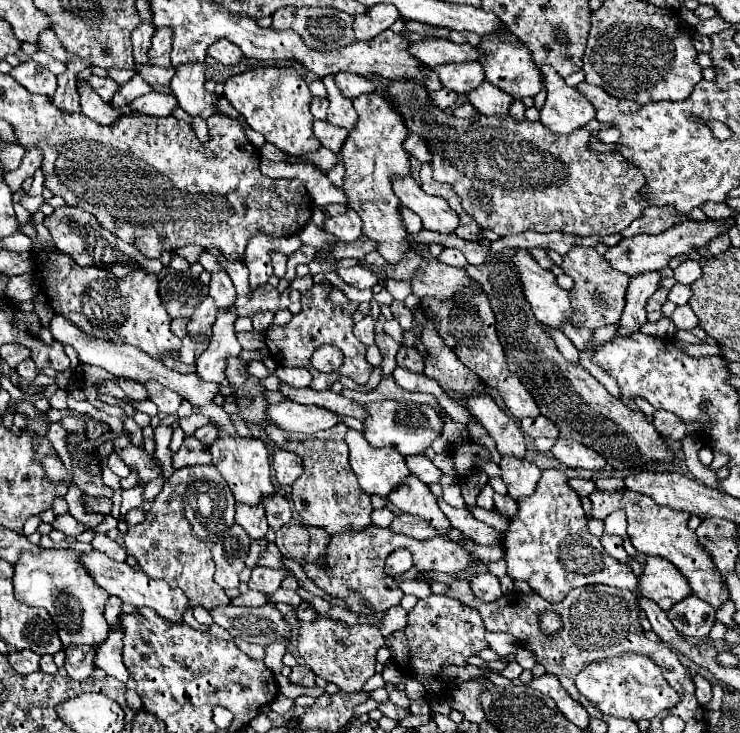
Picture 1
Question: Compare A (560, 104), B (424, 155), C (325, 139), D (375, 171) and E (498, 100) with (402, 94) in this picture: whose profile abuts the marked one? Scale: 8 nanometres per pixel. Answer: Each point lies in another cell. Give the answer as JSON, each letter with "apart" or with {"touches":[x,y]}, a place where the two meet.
{"A":{"touches":[556,133]},"B":{"touches":[426,140]},"C":"apart","D":{"touches":[398,112]},"E":{"touches":[492,116]}}

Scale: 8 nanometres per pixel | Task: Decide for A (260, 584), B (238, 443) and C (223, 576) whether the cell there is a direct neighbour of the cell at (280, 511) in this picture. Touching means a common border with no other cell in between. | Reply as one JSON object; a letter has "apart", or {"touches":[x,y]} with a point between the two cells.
{"A":"apart","B":{"touches":[268,497]},"C":"apart"}

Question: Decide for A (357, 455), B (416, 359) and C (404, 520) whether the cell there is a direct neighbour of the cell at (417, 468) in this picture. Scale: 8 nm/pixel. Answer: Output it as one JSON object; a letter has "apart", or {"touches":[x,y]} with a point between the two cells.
{"A":{"touches":[406,465]},"B":"apart","C":"apart"}

